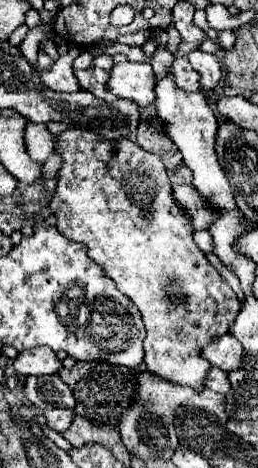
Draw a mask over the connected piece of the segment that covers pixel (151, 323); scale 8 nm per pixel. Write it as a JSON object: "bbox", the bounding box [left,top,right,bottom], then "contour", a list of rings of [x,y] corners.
{"bbox":[49,129,239,389],"contour":[[[69,129],[57,135],[57,151],[63,157],[63,165],[57,173],[57,191],[49,205],[57,217],[57,229],[67,239],[83,243],[87,255],[107,271],[117,283],[117,289],[141,311],[147,329],[147,367],[175,383],[203,389],[203,379],[211,365],[199,351],[211,339],[229,333],[229,327],[239,313],[239,299],[195,245],[191,223],[183,219],[183,211],[179,211],[179,205],[171,199],[171,181],[163,161],[157,155],[143,151],[127,137],[105,141],[99,139],[99,135],[81,129]]]}

